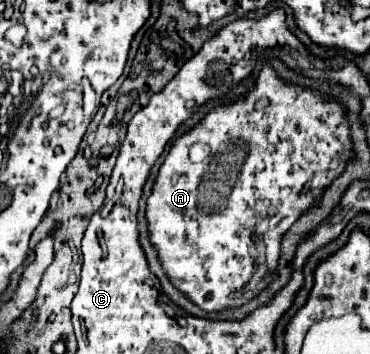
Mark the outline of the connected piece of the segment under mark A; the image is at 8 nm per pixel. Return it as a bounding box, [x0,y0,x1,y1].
[147,67,353,313]

